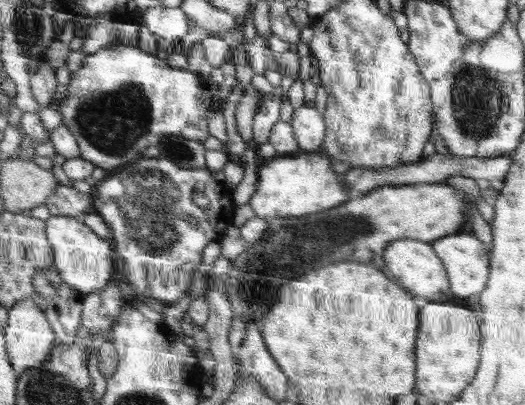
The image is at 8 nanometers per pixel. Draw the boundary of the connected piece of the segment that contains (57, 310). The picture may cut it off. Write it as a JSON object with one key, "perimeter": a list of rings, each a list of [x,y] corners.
{"perimeter":[[[54,267],[36,274],[34,286],[45,301],[43,312],[54,330],[55,339],[63,344],[70,343],[81,327],[81,309],[87,295],[69,286]]]}

